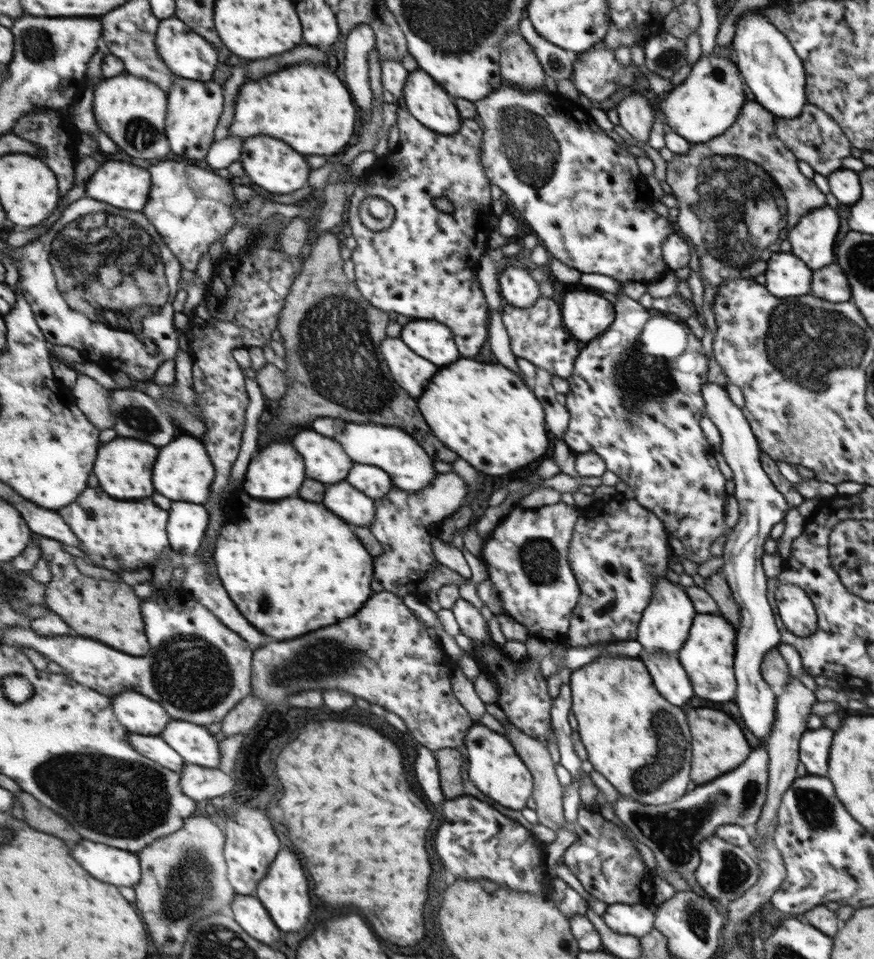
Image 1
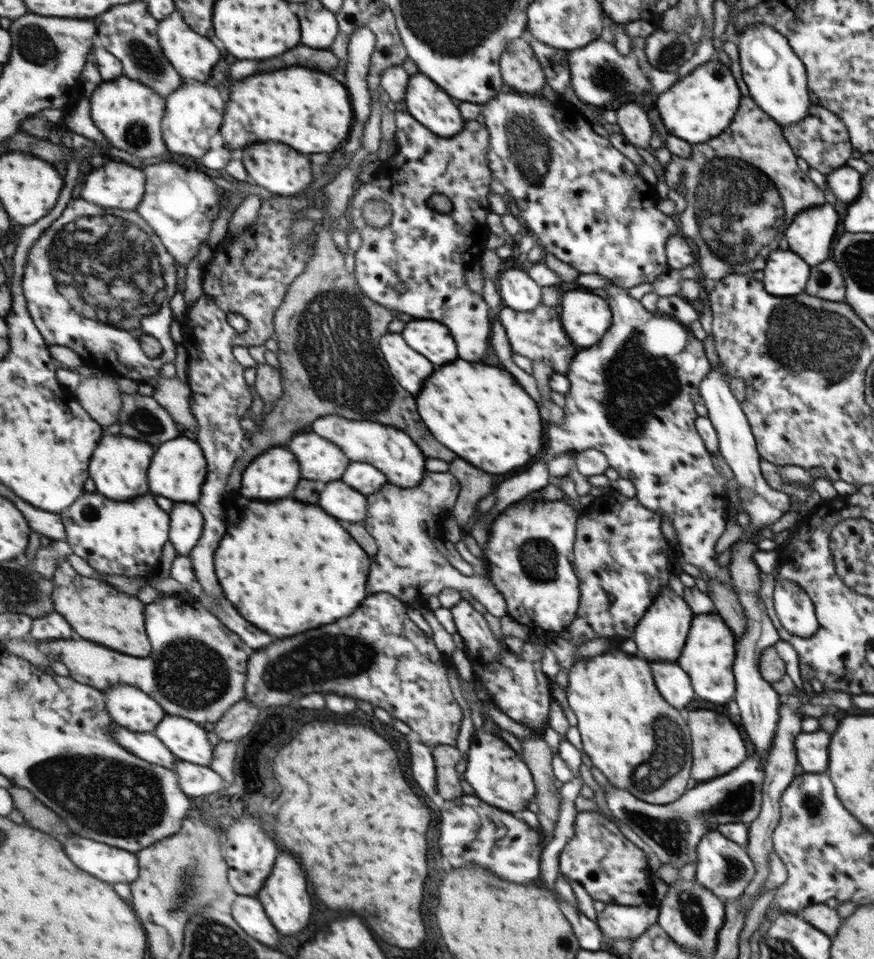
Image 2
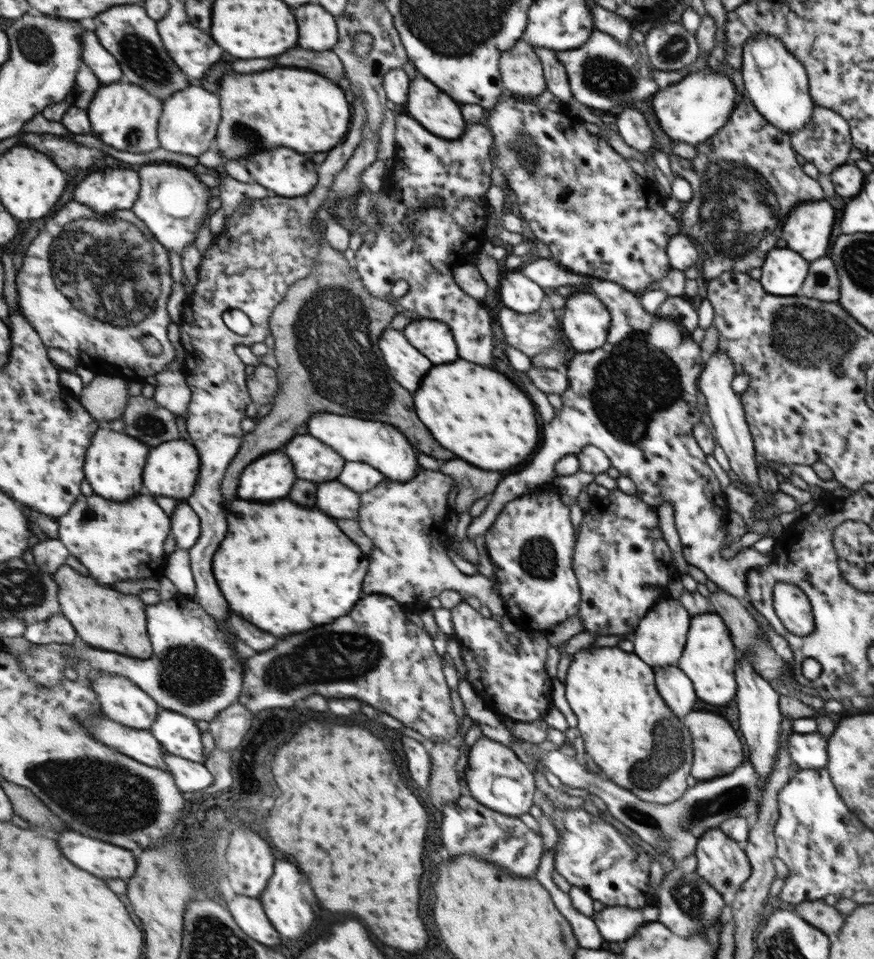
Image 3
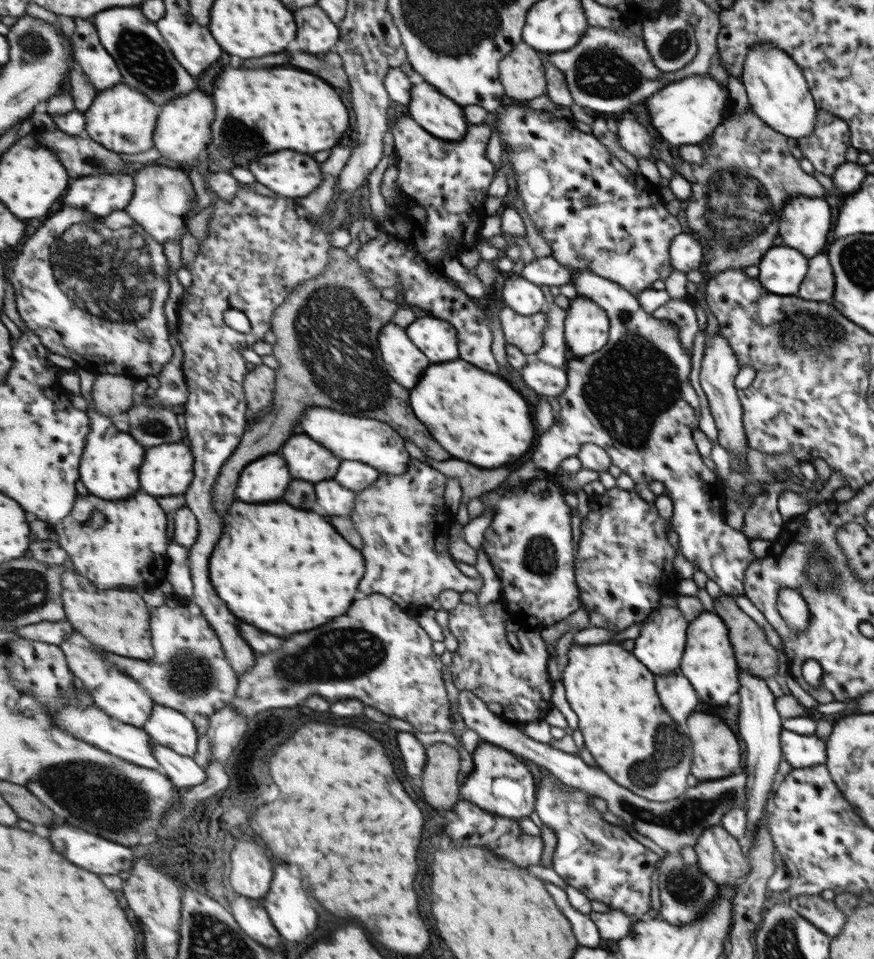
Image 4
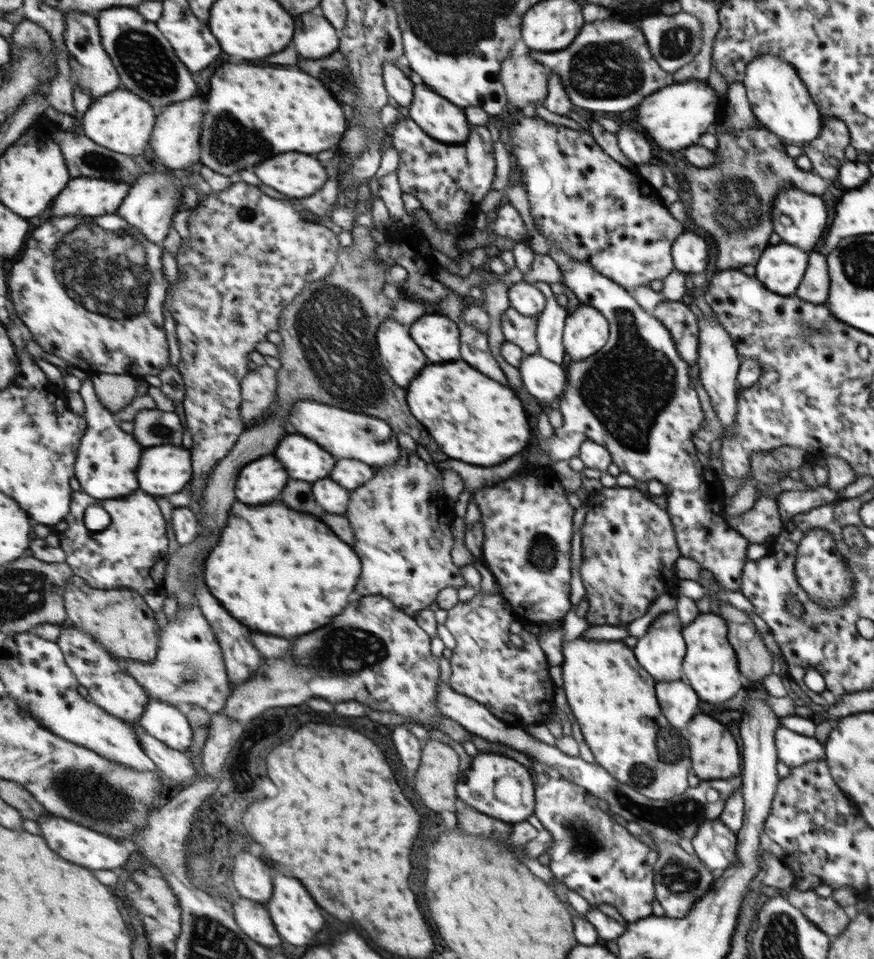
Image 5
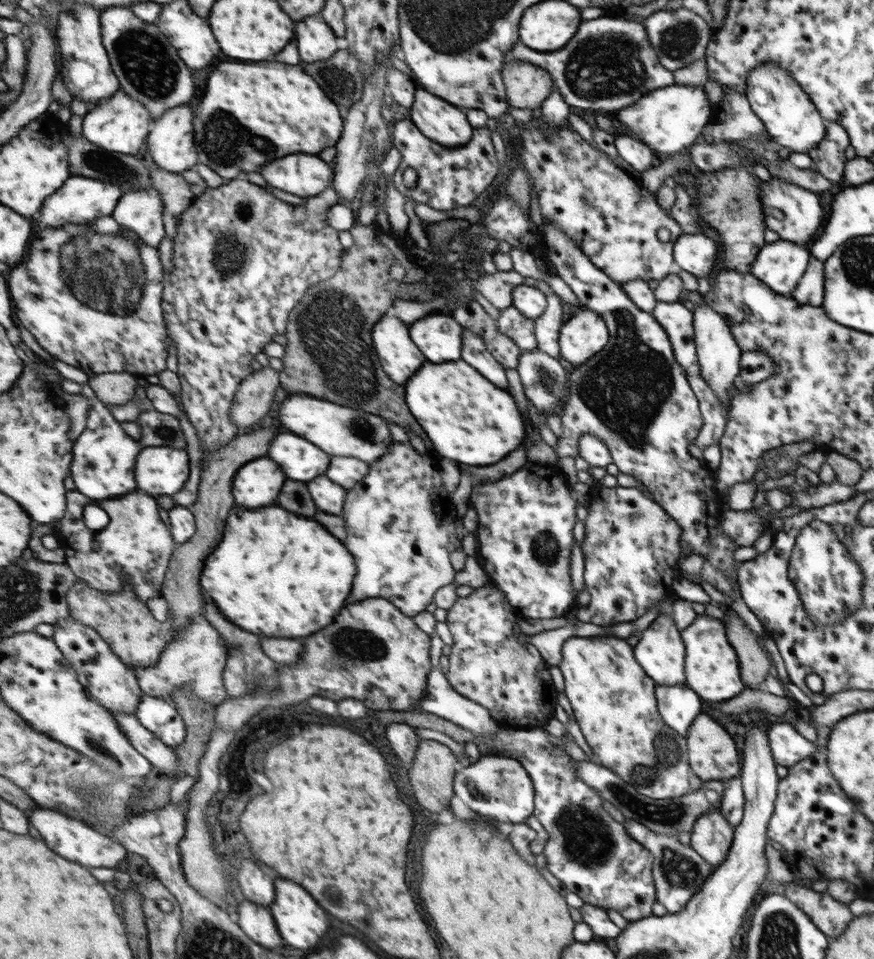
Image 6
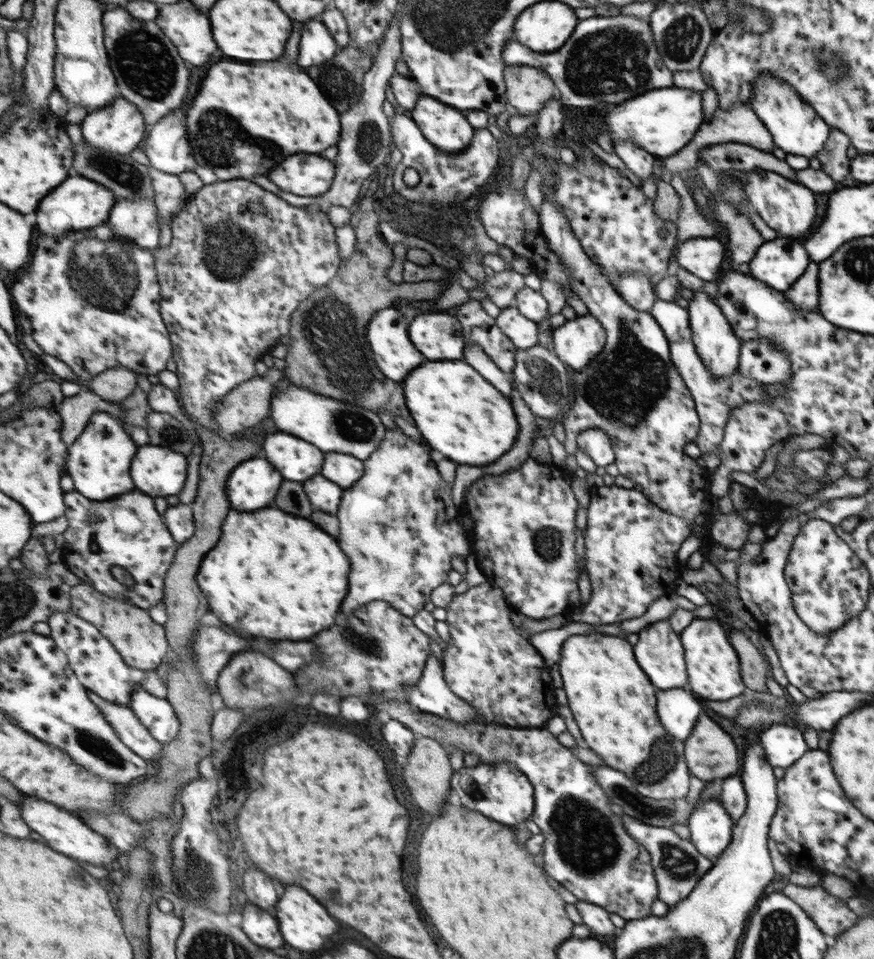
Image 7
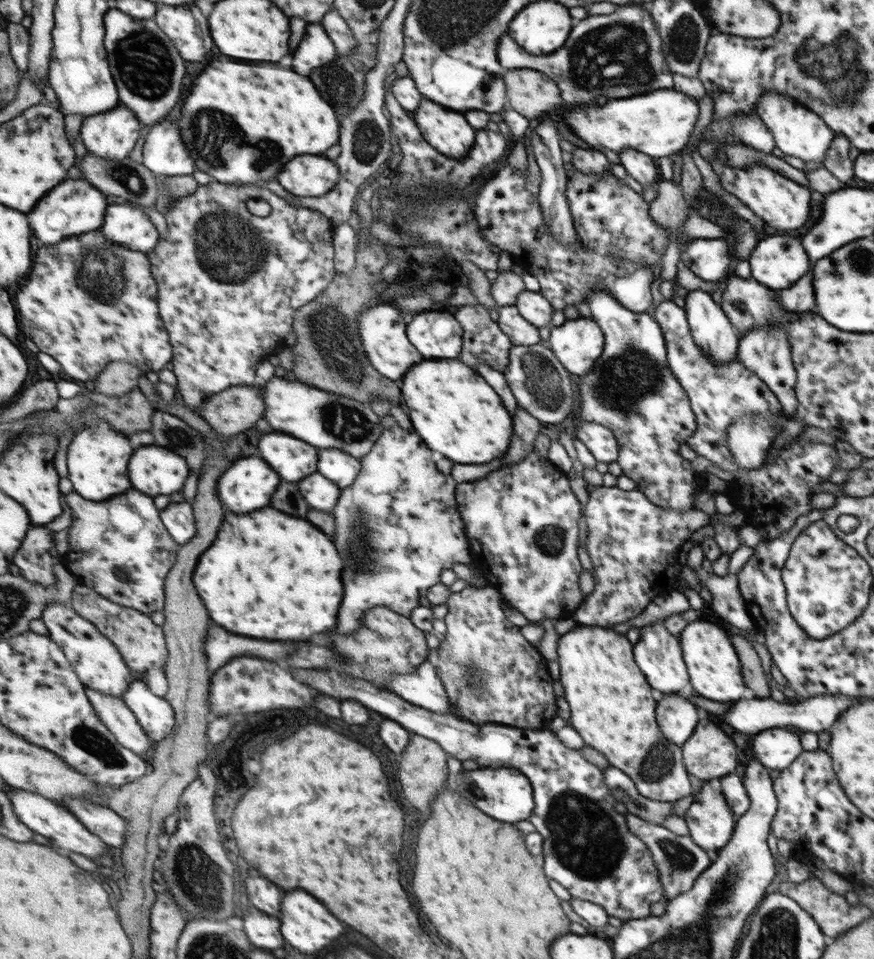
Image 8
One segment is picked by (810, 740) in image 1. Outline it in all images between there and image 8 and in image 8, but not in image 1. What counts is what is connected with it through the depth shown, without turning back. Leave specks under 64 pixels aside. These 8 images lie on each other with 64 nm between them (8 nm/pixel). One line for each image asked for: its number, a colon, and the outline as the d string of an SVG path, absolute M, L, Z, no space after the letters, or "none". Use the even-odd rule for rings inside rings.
2: M801 732L795 738L795 760L803 768L803 772L827 772L829 768L829 744L831 734L823 732Z
3: M791 734L787 740L787 754L791 758L791 764L795 764L799 770L823 770L829 762L827 744L829 738L821 734Z
4: M791 730L781 732L781 758L793 768L815 768L827 760L827 744L813 736L795 734Z
5: M785 726L777 730L775 744L777 744L777 760L783 762L789 770L805 766L809 762L825 760L823 744L819 744L815 738L795 734Z
6: M779 722L767 732L769 736L769 752L773 762L783 768L791 768L801 764L801 760L811 758L817 752L817 746L803 738L791 724Z
7: M775 724L767 730L759 732L759 740L761 740L761 748L765 754L765 762L771 768L791 768L793 764L797 764L797 760L801 760L801 756L805 756L809 752L805 740L803 740L803 732L799 732L797 728L785 726L785 724Z
8: M769 728L757 732L751 748L745 750L767 770L785 770L801 756L801 738L799 732L787 728Z

